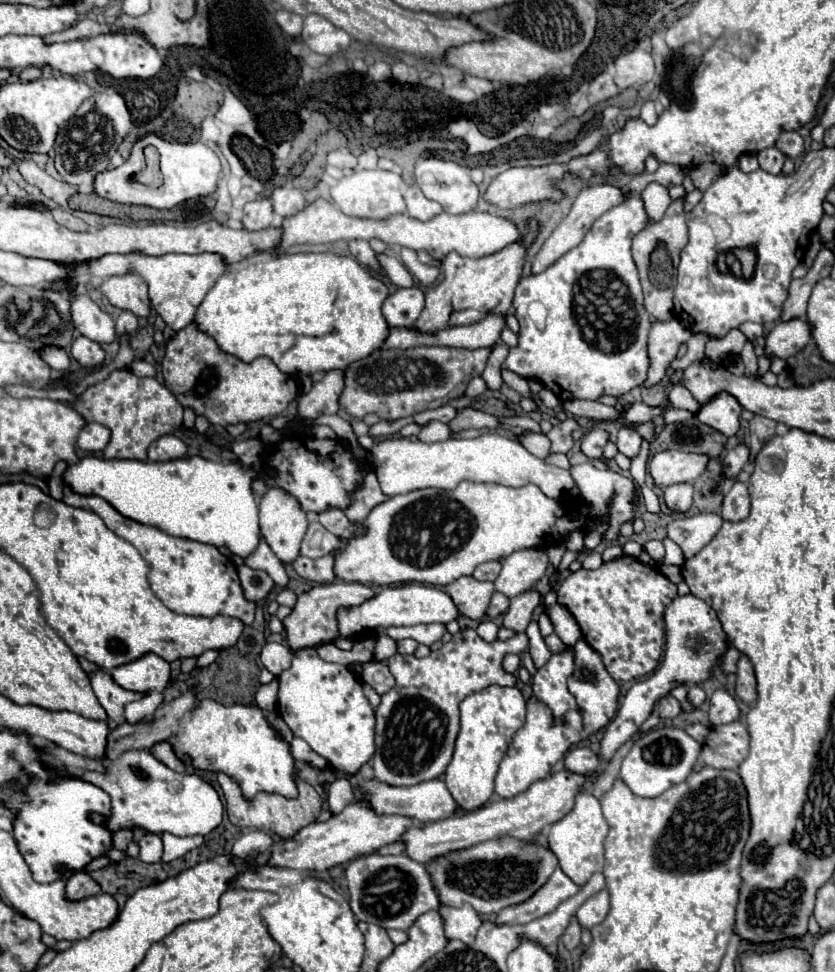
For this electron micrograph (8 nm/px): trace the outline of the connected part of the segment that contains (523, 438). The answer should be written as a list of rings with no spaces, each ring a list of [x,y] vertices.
[[[520,434],[518,436],[520,444],[534,456],[538,458],[546,458],[550,454],[550,440],[544,434]]]

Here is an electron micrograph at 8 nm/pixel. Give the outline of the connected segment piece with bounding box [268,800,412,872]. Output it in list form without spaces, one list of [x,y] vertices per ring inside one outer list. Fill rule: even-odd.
[[[366,800],[350,802],[340,814],[330,816],[328,822],[312,822],[298,830],[292,838],[274,842],[270,848],[268,866],[294,868],[300,872],[322,872],[338,864],[346,864],[358,856],[378,852],[378,848],[398,842],[400,836],[412,826],[406,816],[378,816],[366,806]]]

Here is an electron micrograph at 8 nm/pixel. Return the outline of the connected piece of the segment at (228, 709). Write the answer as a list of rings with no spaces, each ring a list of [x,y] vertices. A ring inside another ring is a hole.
[[[202,700],[180,728],[182,730],[178,734],[167,740],[177,756],[190,756],[194,768],[230,774],[240,782],[246,798],[252,798],[258,790],[278,792],[286,798],[294,798],[298,794],[290,746],[276,736],[260,708],[242,704],[222,706],[214,700]]]

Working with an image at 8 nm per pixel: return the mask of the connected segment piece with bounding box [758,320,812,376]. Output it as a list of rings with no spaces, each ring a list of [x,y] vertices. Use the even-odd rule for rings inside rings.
[[[786,320],[780,322],[766,336],[766,354],[758,358],[758,376],[768,372],[768,356],[790,358],[812,340],[812,326],[808,320]]]

